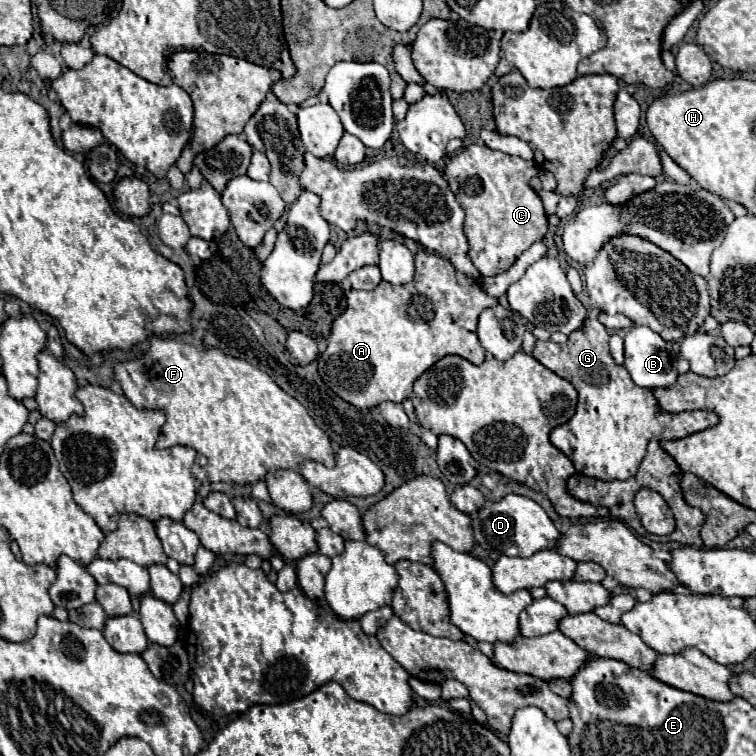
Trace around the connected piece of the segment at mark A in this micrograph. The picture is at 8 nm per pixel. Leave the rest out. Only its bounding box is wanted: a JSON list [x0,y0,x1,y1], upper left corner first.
[318,249,498,409]

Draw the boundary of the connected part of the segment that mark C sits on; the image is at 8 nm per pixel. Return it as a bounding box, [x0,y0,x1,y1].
[444,143,548,275]

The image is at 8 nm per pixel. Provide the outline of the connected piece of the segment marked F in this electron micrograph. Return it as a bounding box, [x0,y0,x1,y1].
[114,335,334,483]

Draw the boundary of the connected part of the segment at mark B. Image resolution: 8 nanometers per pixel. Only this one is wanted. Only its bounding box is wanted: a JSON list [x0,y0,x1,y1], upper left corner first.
[624,327,678,389]

